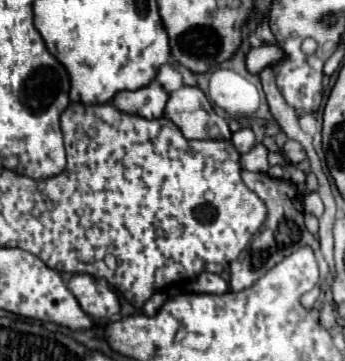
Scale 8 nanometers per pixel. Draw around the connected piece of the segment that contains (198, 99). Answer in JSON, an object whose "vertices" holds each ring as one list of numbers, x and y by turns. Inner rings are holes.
{"vertices":[[183,86,171,92,165,118,169,118,187,140,231,140,227,120,213,110,199,88]]}

